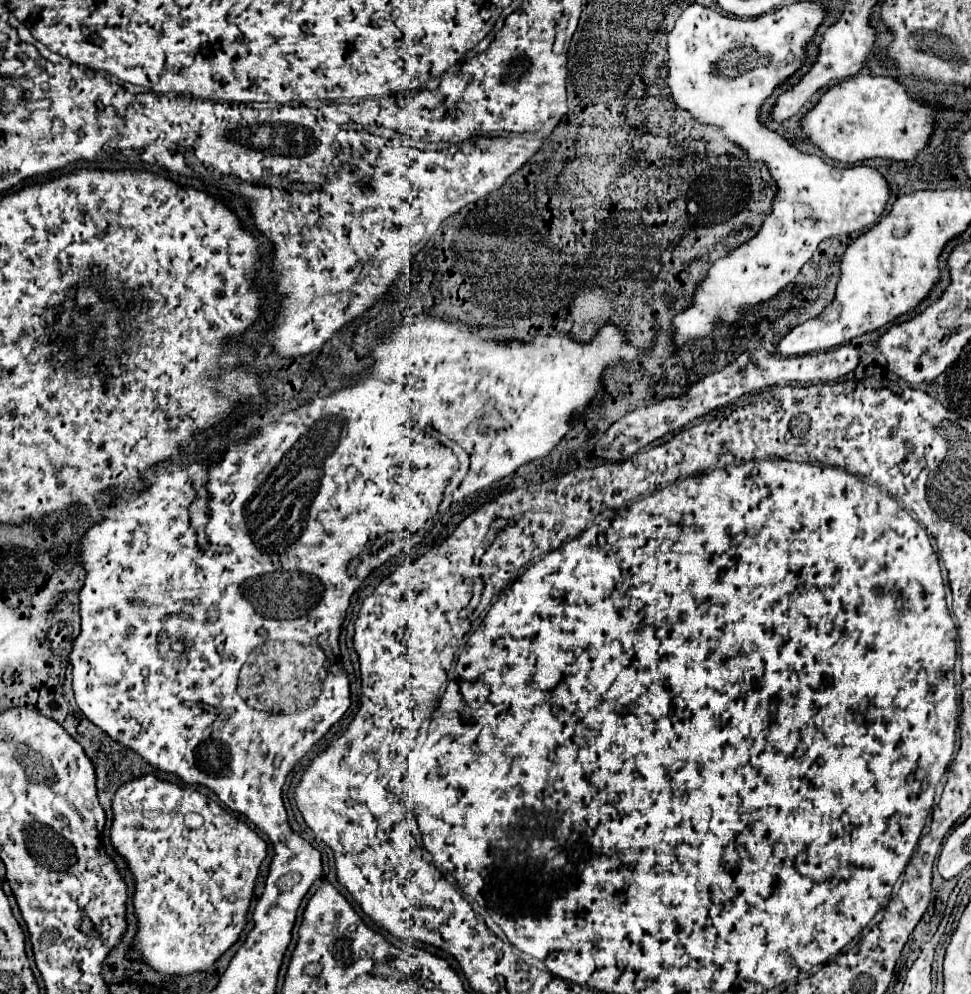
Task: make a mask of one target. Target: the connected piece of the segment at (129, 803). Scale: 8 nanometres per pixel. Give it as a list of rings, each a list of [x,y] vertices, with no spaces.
[[[153,774],[123,784],[115,792],[111,808],[113,848],[127,860],[135,878],[133,906],[139,927],[131,948],[139,952],[141,964],[147,964],[161,976],[205,972],[239,940],[247,924],[255,878],[267,856],[265,840],[196,788],[177,786]]]

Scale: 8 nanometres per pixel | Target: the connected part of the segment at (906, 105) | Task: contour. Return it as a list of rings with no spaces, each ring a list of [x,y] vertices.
[[[857,74],[821,94],[819,102],[801,118],[807,140],[837,162],[855,164],[869,158],[913,160],[927,146],[935,122],[933,108],[913,102],[905,88],[889,76]]]

